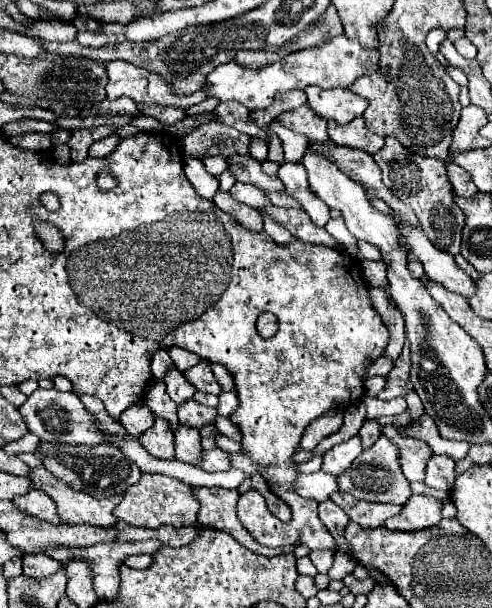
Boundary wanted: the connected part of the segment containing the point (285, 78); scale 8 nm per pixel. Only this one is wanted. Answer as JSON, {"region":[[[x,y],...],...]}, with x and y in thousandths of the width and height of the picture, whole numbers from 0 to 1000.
{"region":[[[689,58],[652,77],[591,87],[575,100],[543,107],[526,117],[490,110],[478,100],[457,104],[417,127],[413,143],[421,143],[421,160],[437,160],[449,169],[453,166],[486,166],[506,183],[526,183],[555,169],[555,160],[563,150],[579,153],[591,146],[620,146],[628,140],[644,140],[652,146],[681,146],[681,143],[701,146],[722,130],[750,123],[766,113],[770,113],[770,87],[766,84],[738,81],[722,64],[705,64],[701,58]]]}

